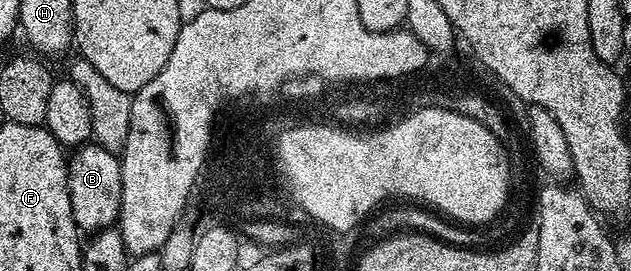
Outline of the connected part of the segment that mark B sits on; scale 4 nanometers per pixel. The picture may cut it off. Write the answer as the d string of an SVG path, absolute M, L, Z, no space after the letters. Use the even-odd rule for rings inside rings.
M94 141L75 148L68 159L68 188L74 221L81 232L95 233L113 226L122 205L122 169L117 152L102 149Z

